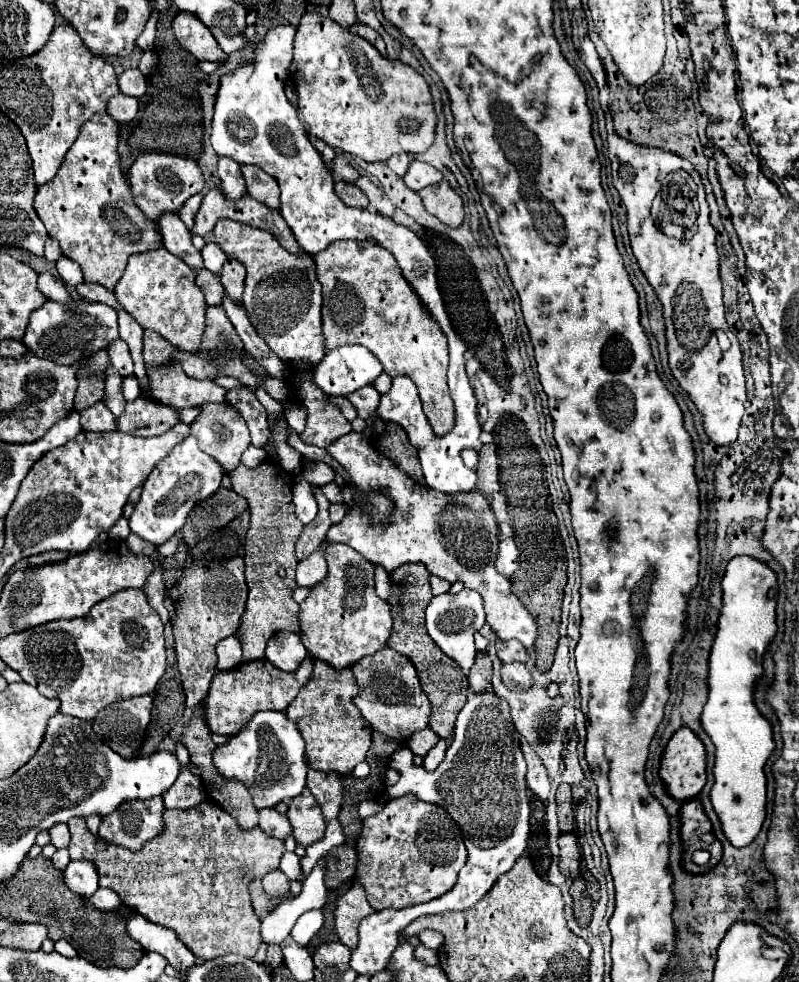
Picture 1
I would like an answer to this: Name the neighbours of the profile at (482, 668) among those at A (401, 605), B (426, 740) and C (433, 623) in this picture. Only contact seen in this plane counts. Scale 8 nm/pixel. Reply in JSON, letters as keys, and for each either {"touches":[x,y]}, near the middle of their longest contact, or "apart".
{"A":{"touches":[467,683]},"B":"apart","C":{"touches":[473,662]}}

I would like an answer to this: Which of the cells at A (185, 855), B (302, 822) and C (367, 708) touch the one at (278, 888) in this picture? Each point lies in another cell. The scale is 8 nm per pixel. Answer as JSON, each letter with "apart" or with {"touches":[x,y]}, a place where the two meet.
{"A":{"touches":[269,872]},"B":"apart","C":"apart"}

